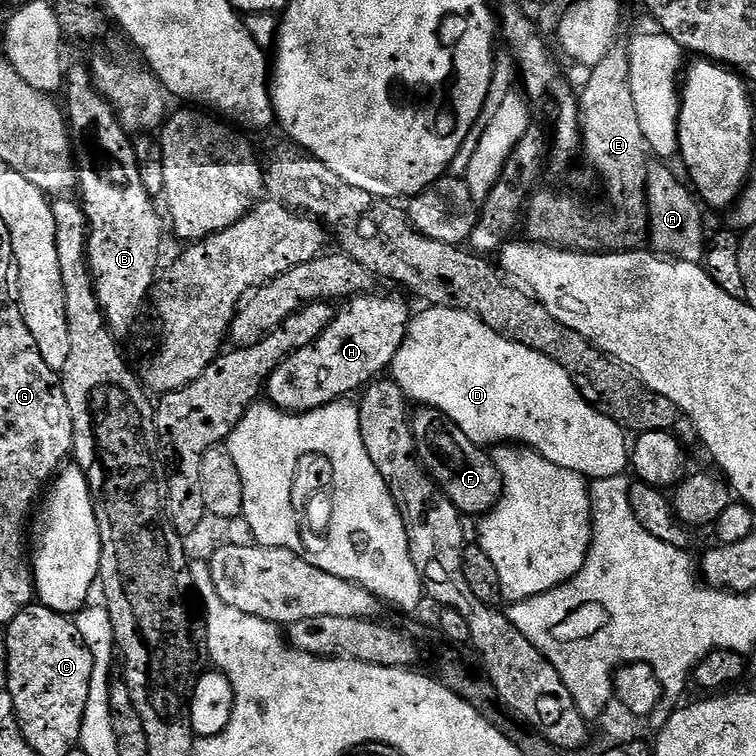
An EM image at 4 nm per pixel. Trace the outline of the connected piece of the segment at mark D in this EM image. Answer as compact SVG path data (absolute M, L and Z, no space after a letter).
M431 306L423 310L425 312L421 316L411 317L408 337L396 355L395 367L408 368L406 396L409 401L417 400L417 405L436 408L442 415L450 417L462 434L478 446L515 442L542 454L542 458L554 462L554 466L574 470L589 481L623 476L629 471L630 440L625 429L592 407L577 390L570 374L566 374L556 360L530 350L525 344L515 344L502 338L468 312Z

